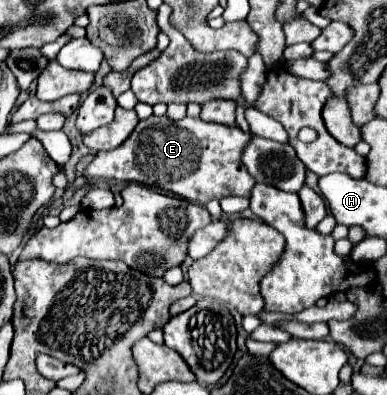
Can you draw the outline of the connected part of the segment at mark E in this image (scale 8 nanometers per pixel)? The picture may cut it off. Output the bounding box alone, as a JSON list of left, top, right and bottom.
[84,116,254,204]

